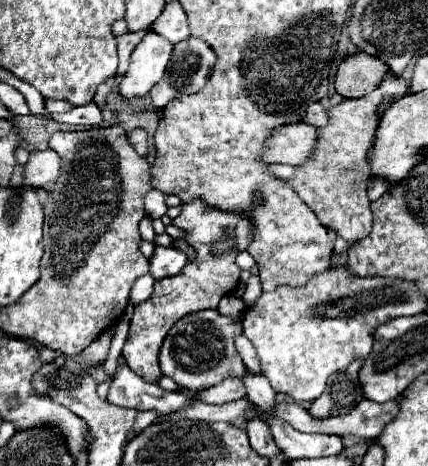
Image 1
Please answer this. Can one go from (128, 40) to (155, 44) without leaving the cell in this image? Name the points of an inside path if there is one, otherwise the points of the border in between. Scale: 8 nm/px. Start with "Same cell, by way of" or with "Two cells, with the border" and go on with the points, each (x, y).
Two cells, with the border (120, 78), (125, 76), (127, 72), (135, 47), (150, 30)

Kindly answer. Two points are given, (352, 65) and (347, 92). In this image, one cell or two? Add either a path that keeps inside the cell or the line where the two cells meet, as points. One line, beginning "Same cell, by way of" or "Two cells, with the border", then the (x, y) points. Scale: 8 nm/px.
Same cell, by way of (345, 79)

